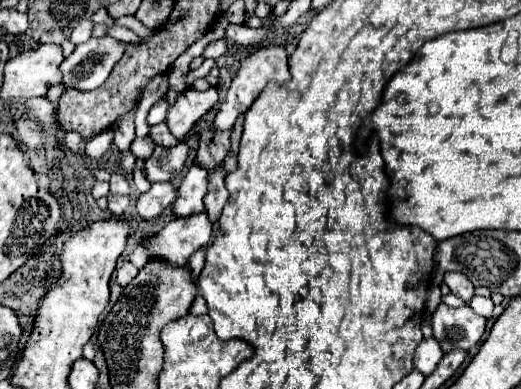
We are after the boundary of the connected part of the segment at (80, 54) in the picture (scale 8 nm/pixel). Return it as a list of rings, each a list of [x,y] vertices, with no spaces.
[[[103,36],[103,38],[89,38],[89,42],[79,44],[75,52],[63,60],[63,84],[67,88],[79,90],[93,90],[99,88],[117,60],[123,56],[123,42]]]

